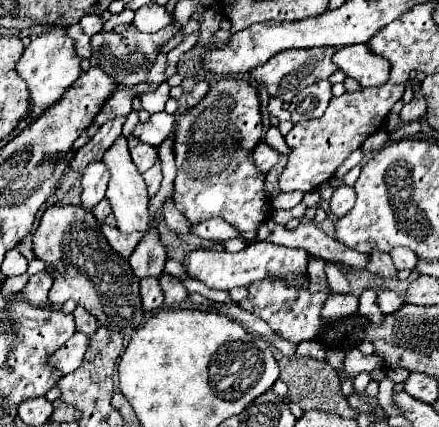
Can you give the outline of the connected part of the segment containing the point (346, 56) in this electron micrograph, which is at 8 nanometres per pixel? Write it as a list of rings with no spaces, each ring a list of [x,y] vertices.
[[[364,44],[340,48],[332,62],[362,86],[382,86],[390,78],[390,62],[382,56],[374,56]]]

